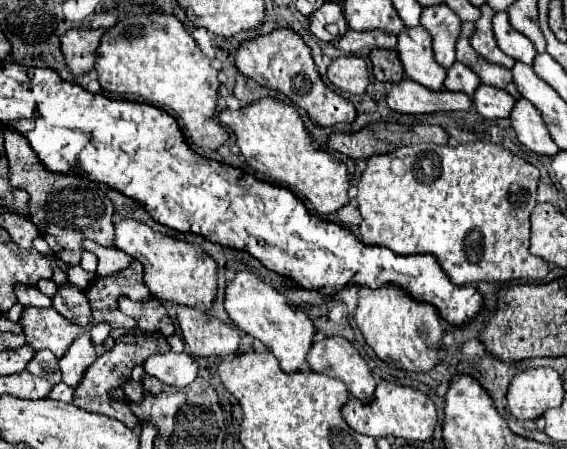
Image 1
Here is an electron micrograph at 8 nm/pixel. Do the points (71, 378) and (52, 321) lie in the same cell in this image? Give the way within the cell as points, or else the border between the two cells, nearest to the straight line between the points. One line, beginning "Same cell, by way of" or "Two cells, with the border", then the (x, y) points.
Two cells, with the border (59, 359), (62, 358), (62, 356), (64, 356), (66, 350), (68, 350), (68, 348), (81, 335), (85, 335), (86, 332), (89, 332)

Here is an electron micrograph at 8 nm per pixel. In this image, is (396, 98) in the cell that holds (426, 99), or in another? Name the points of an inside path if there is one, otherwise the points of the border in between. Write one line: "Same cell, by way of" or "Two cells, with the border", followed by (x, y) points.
Same cell, by way of (407, 91)

